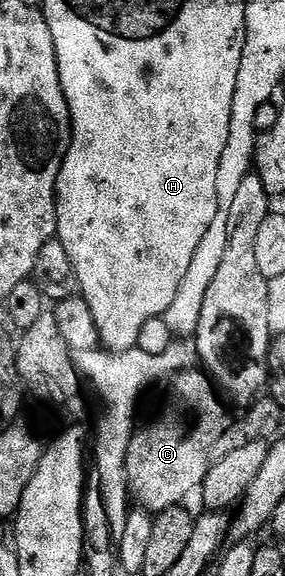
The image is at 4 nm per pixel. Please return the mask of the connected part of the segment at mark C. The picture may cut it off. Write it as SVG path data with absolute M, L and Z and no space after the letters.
M184 370L170 377L171 401L164 406L163 412L159 412L147 425L140 427L135 437L129 442L127 451L127 485L131 488L134 503L140 509L152 514L158 514L169 510L175 505L182 505L186 496L191 491L202 489L203 479L207 476L207 470L213 461L211 448L221 438L219 433L219 403L220 397L213 387L212 381L203 376L195 376L191 380L190 371Z

